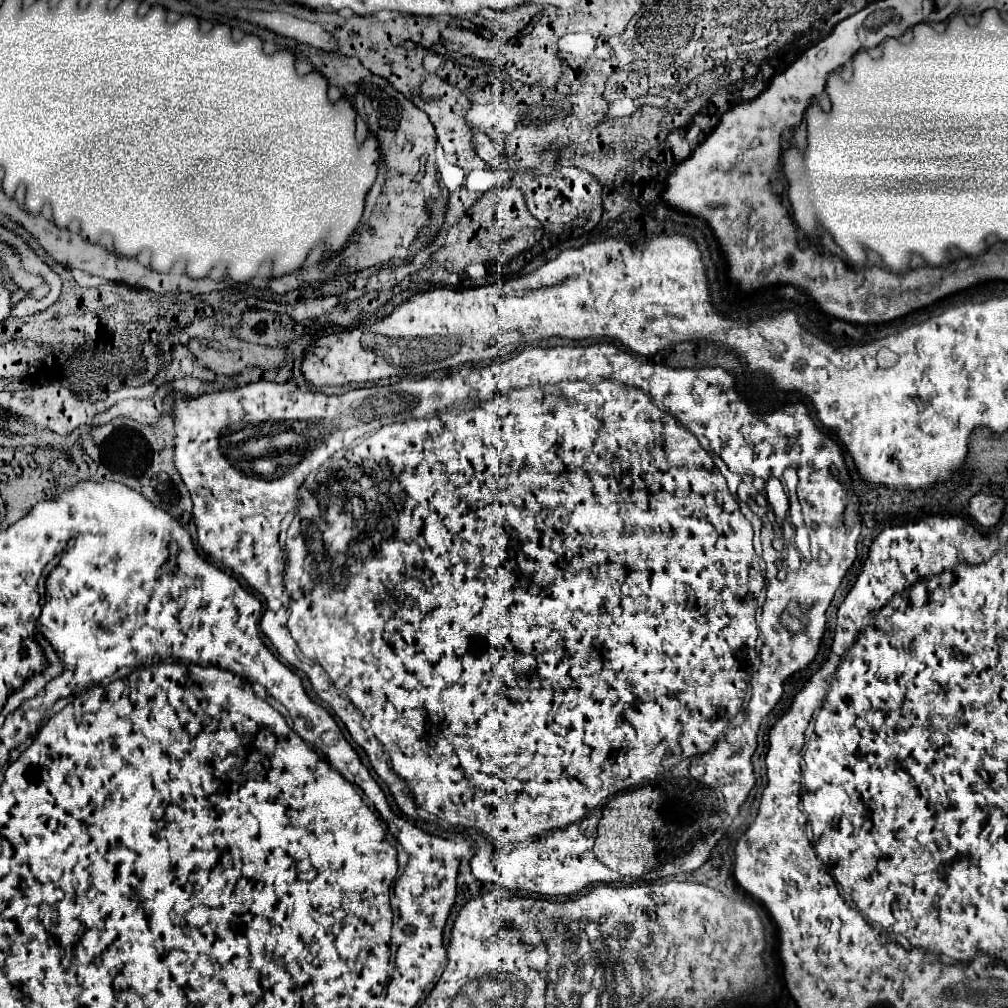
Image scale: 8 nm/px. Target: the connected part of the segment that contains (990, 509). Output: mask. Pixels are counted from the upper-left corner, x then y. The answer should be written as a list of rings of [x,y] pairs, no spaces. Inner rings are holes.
[[[985,493],[975,495],[967,507],[967,515],[985,529],[991,529],[999,523],[1001,511],[1003,511],[1003,499],[999,499],[997,495],[985,495]]]

